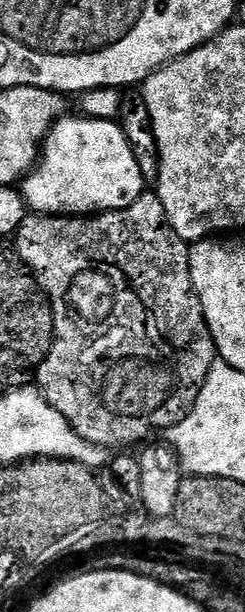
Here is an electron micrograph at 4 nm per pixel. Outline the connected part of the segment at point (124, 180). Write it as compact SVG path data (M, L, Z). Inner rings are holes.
M62 116L53 124L52 130L49 131L43 143L40 159L36 167L25 175L20 183L19 189L25 195L25 205L30 211L36 212L38 215L66 215L66 216L84 216L101 214L107 210L119 210L127 208L139 199L141 194L147 190L147 183L144 176L140 174L139 164L136 163L135 153L132 152L131 144L124 135L123 130L116 121L104 122L101 118L69 118L70 116Z

